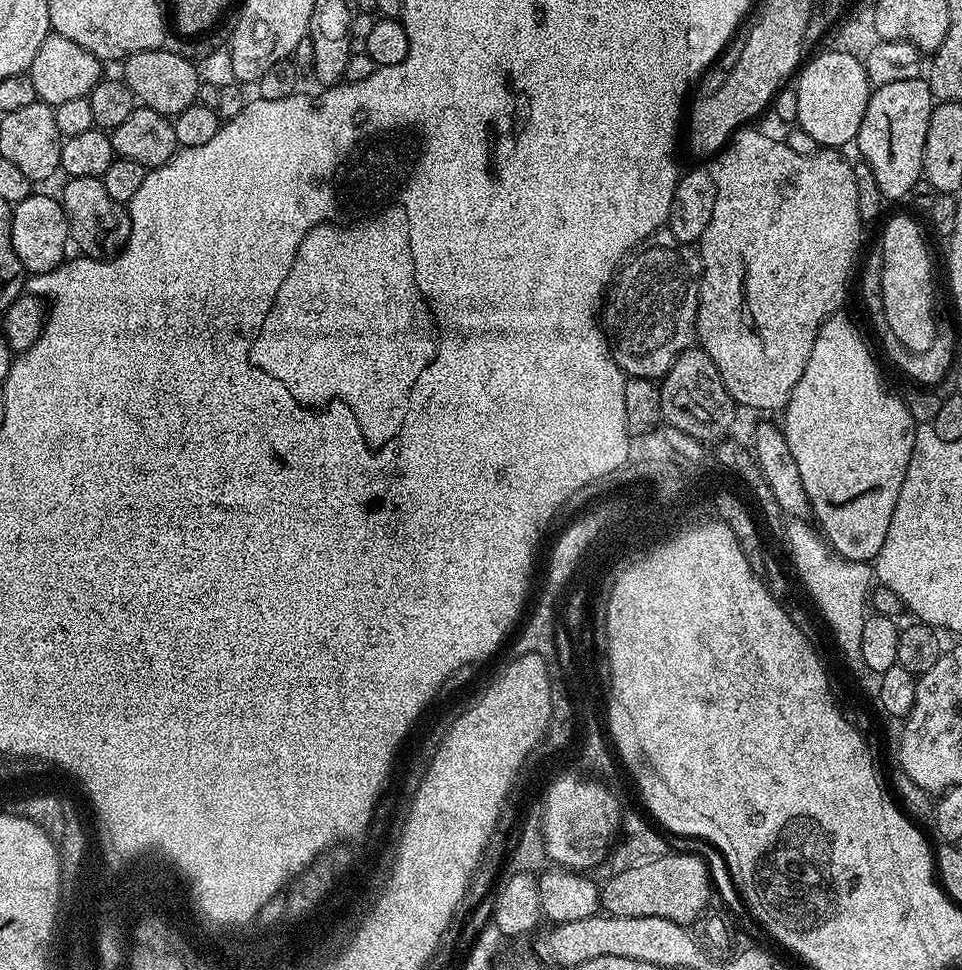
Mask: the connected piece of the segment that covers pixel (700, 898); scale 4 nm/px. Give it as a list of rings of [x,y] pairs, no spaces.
[[[669,851],[667,856],[654,857],[617,876],[609,875],[602,884],[600,902],[605,913],[634,918],[666,918],[692,926],[705,915],[708,899],[712,896],[712,884],[708,881],[708,868],[700,856],[692,852]]]

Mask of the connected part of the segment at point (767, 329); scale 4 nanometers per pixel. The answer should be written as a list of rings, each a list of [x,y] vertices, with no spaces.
[[[745,126],[739,132],[734,133],[731,140],[724,145],[722,151],[715,157],[714,175],[716,177],[716,197],[714,198],[714,214],[710,214],[710,226],[706,226],[706,230],[701,234],[698,241],[698,251],[700,254],[700,267],[702,275],[700,278],[700,301],[698,302],[698,310],[696,311],[696,336],[698,337],[699,347],[710,358],[710,362],[714,362],[714,366],[718,370],[718,374],[722,378],[722,382],[726,384],[726,390],[732,395],[732,399],[736,401],[741,409],[757,408],[760,412],[776,412],[779,413],[788,404],[790,394],[794,390],[794,386],[798,386],[798,378],[802,378],[802,370],[806,370],[806,362],[810,358],[810,350],[814,350],[814,338],[816,332],[824,324],[824,321],[830,317],[837,315],[841,311],[840,308],[844,304],[844,299],[848,296],[848,279],[852,276],[852,267],[856,264],[856,255],[860,252],[860,227],[862,221],[858,214],[858,186],[854,186],[854,170],[849,161],[844,161],[839,151],[836,150],[819,150],[814,154],[807,156],[806,154],[794,153],[790,150],[783,139],[775,140],[772,136],[767,136],[764,132],[759,132],[756,126]]]

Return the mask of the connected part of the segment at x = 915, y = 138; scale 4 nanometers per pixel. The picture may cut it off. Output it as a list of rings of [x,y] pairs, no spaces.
[[[917,78],[891,82],[882,85],[868,97],[866,114],[862,114],[862,126],[854,141],[859,159],[865,160],[874,170],[874,178],[878,181],[878,190],[882,190],[885,201],[900,200],[909,195],[912,187],[924,175],[924,151],[926,150],[926,130],[930,130],[930,114],[934,107],[934,97],[927,79]]]

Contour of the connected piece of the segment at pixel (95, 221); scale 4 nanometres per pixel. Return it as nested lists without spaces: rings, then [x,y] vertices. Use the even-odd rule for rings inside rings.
[[[101,177],[71,178],[67,183],[68,185],[64,188],[64,196],[62,195],[62,203],[65,212],[68,213],[68,230],[71,243],[75,247],[77,244],[80,247],[79,251],[83,255],[97,258],[107,258],[122,251],[130,238],[130,218],[128,217],[127,207],[118,202],[114,202],[114,198],[110,198],[110,194],[106,194],[106,186]]]

